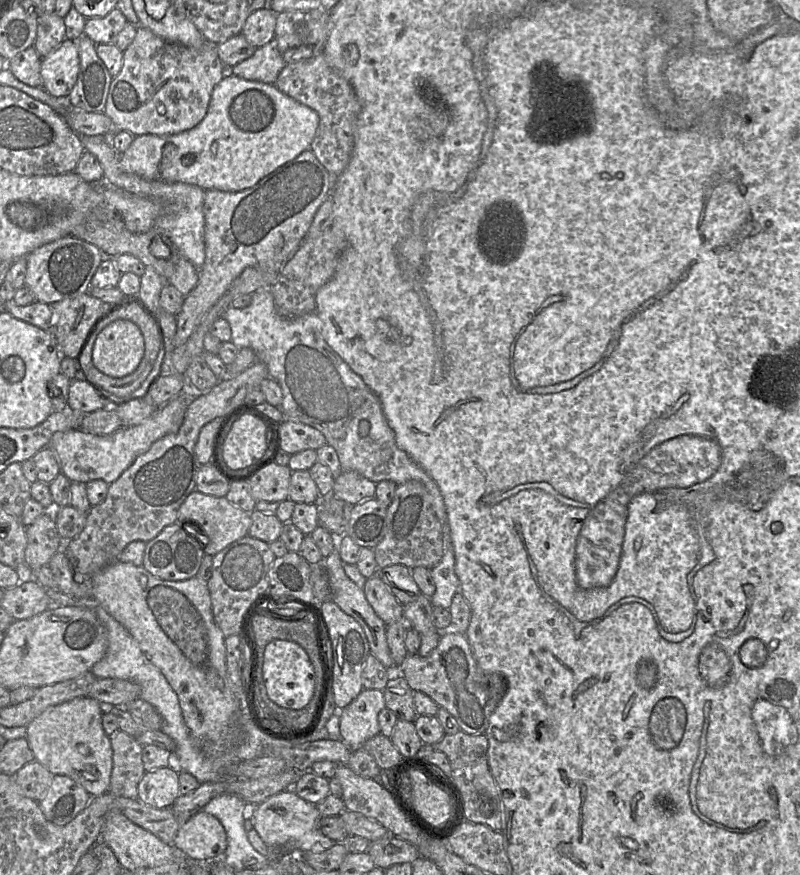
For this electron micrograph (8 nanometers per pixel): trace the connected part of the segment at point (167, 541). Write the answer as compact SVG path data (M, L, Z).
M176 522L166 526L155 538L146 543L142 566L147 571L167 581L182 581L197 576L205 552L195 534L186 531L187 525L194 523Z

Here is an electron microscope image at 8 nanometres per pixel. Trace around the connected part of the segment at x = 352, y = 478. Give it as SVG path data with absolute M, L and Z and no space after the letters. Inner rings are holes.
M343 471L334 479L334 497L356 505L364 499L376 497L377 483L370 481L355 471Z

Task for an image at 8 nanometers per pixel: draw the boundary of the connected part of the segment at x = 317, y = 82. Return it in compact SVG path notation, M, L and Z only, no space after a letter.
M320 53L308 60L286 63L277 77L275 86L285 95L318 114L319 125L309 150L332 176L338 177L351 159L361 112L361 104L352 85L334 70L323 53Z

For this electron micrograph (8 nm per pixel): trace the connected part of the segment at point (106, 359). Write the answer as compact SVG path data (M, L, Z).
M116 320L97 336L92 361L105 375L122 378L136 370L144 352L145 342L140 328L130 320Z

